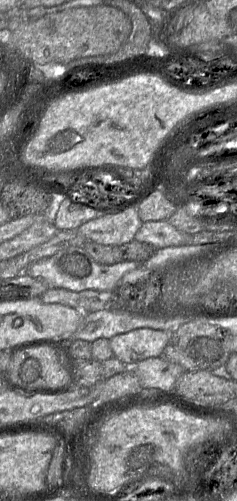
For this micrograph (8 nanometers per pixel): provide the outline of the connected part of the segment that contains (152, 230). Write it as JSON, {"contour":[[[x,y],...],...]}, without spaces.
{"contour":[[[168,220],[144,222],[134,239],[148,243],[156,250],[169,246],[189,245],[189,235],[177,230]]]}

